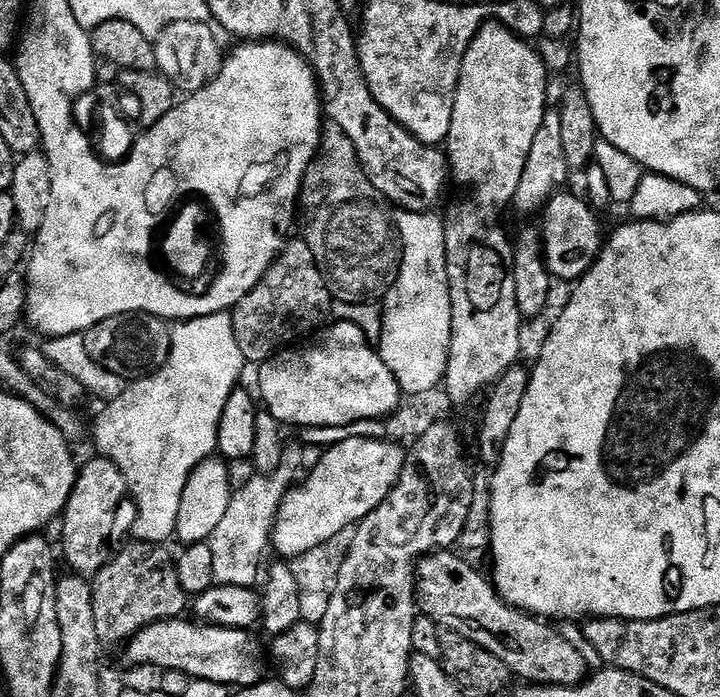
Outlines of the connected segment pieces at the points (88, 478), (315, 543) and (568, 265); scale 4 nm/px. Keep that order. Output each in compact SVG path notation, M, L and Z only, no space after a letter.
M95 458L88 465L81 467L76 474L74 490L64 507L64 560L75 575L83 578L95 578L104 569L110 559L108 539L112 536L112 527L116 524L116 511L120 503L129 495L128 483L114 466L114 462Z
M356 437L338 442L323 453L305 484L289 488L272 528L270 544L277 557L297 558L315 551L346 526L359 524L384 501L398 482L406 455L399 443L389 440Z
M566 191L556 192L543 209L543 255L545 266L552 278L575 282L582 279L599 258L606 243L606 228L604 232L595 210L591 208L593 205L583 195L575 196L574 193Z

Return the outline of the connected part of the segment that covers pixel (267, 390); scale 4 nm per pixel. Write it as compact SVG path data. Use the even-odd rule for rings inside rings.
M348 320L331 324L312 338L317 340L309 339L304 342L309 344L301 343L291 350L281 351L259 365L259 399L281 425L300 424L301 429L306 429L344 427L368 420L380 422L383 416L401 407L398 382L379 351L368 345L367 334Z

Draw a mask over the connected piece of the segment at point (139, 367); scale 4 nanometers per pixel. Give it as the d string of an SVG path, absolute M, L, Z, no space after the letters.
M127 312L106 318L83 333L83 338L90 358L94 358L98 366L110 370L110 374L118 374L125 382L152 375L164 365L168 352L172 349L172 328L169 321L145 312Z

